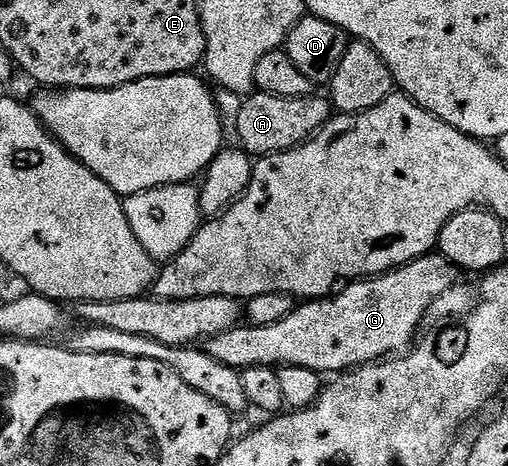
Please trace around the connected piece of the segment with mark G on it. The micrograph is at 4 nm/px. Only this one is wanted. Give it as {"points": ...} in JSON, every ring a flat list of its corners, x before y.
{"points":[[442,255,421,256,419,260,401,264,383,276,347,283,342,293,339,291,329,298,315,298,299,303,288,314,288,318,280,318,280,322,272,322,272,326,250,324,209,337,205,341,204,350,212,358,216,358,216,362,224,362,224,366,239,370,252,366,300,366,319,374,342,374,347,370,361,368,364,364,381,362,409,349,419,335,418,323,425,318,426,311,457,282,458,276,460,277,459,269,447,262]]}

